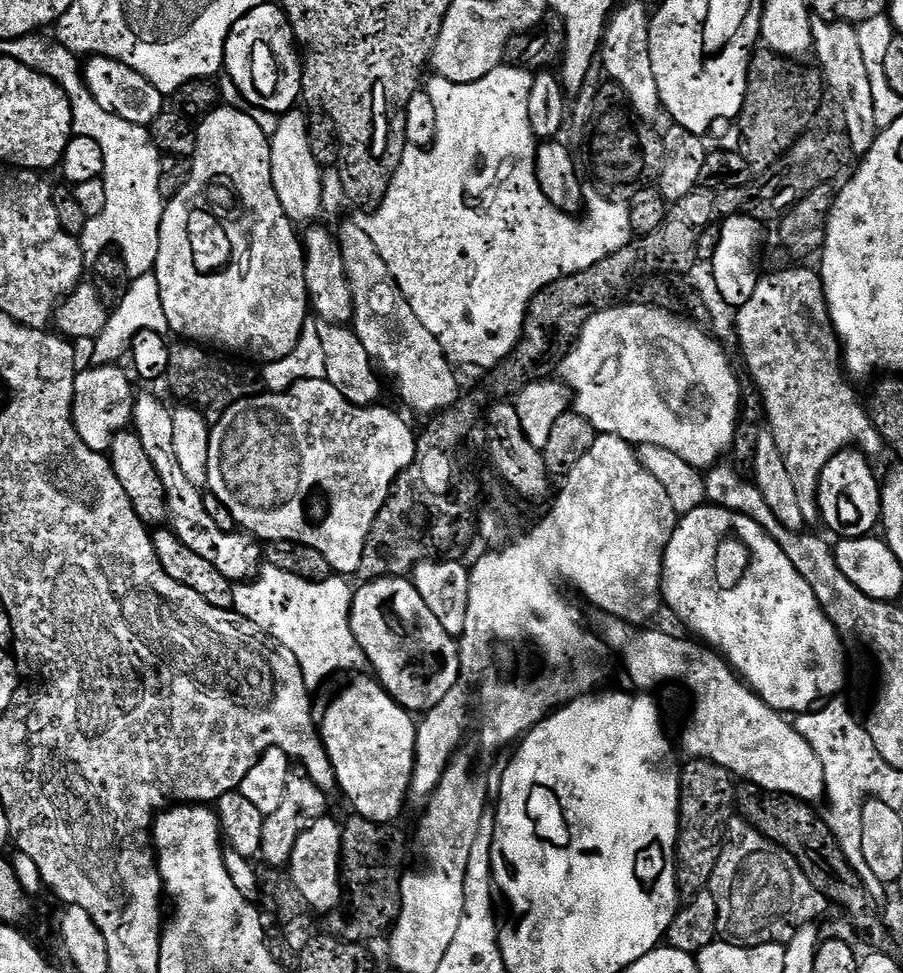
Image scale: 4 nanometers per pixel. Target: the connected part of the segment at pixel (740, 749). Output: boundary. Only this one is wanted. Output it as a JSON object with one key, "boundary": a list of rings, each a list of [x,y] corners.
{"boundary":[[[685,638],[682,642],[682,654],[684,654],[684,656],[698,656],[696,664],[694,664],[692,670],[690,670],[690,672],[692,672],[692,688],[694,688],[692,694],[696,694],[696,706],[690,704],[690,680],[685,682],[682,689],[682,716],[684,717],[684,721],[680,724],[680,740],[684,743],[685,750],[689,752],[687,755],[697,760],[709,760],[710,762],[714,762],[718,766],[730,770],[733,777],[739,778],[741,781],[743,781],[742,779],[748,780],[744,782],[758,788],[763,788],[765,792],[781,792],[787,796],[793,796],[799,800],[807,800],[809,802],[816,802],[816,799],[821,799],[821,797],[825,795],[822,764],[819,762],[818,754],[811,749],[810,742],[796,729],[795,723],[793,723],[787,715],[775,712],[759,694],[753,692],[752,689],[748,687],[747,683],[737,675],[732,665],[729,664],[719,652],[705,646],[703,643],[697,642],[695,639]]]}

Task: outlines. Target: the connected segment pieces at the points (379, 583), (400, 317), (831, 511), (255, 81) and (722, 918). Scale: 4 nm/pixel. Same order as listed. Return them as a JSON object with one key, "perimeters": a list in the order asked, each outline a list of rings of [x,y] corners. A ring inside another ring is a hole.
{"perimeters":[[[[383,576],[380,580],[369,580],[361,583],[355,589],[352,598],[352,630],[353,638],[355,643],[359,645],[359,648],[363,652],[363,659],[369,664],[372,663],[372,668],[375,679],[384,687],[385,691],[389,693],[395,700],[399,700],[401,704],[408,706],[410,705],[411,711],[416,714],[423,714],[432,708],[438,702],[442,702],[442,698],[448,691],[455,686],[456,681],[460,679],[461,668],[460,668],[460,650],[457,641],[448,633],[442,626],[442,622],[438,622],[438,618],[434,618],[434,614],[430,610],[430,606],[426,606],[426,602],[422,602],[422,594],[418,594],[418,590],[412,585],[411,579],[402,576]]],[[[348,220],[338,231],[342,262],[346,262],[346,274],[352,287],[352,323],[366,354],[378,365],[385,377],[392,376],[400,396],[416,412],[439,414],[456,405],[462,395],[456,381],[457,369],[440,343],[418,322],[418,314],[410,310],[410,302],[394,282],[382,254],[370,242],[363,223]]],[[[845,450],[839,452],[822,470],[820,475],[820,486],[818,489],[818,499],[820,501],[820,520],[832,532],[837,532],[837,537],[853,540],[859,536],[867,536],[873,531],[872,527],[881,523],[880,514],[880,493],[881,481],[876,481],[876,476],[872,473],[869,457],[859,450]]],[[[266,2],[233,26],[224,47],[223,71],[228,72],[233,86],[240,91],[243,103],[253,104],[248,105],[253,109],[283,114],[297,107],[296,99],[299,101],[302,96],[302,56],[279,3]]],[[[734,818],[728,824],[727,840],[714,866],[710,891],[718,910],[716,931],[719,939],[723,943],[737,944],[743,948],[763,944],[787,945],[803,924],[819,921],[819,916],[830,908],[828,897],[816,889],[814,882],[804,873],[802,866],[798,866],[794,857],[785,848],[778,847],[773,840],[754,834],[752,825],[740,818]]]]}

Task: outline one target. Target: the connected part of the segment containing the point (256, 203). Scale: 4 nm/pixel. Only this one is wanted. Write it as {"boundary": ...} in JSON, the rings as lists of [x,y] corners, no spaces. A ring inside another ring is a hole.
{"boundary":[[[217,106],[196,124],[196,152],[190,158],[192,173],[180,193],[165,203],[154,273],[161,290],[162,310],[171,331],[180,335],[177,337],[209,350],[260,360],[261,365],[272,364],[296,349],[304,323],[310,318],[304,245],[297,225],[282,210],[278,194],[274,194],[269,133],[262,130],[251,111],[224,107]]]}

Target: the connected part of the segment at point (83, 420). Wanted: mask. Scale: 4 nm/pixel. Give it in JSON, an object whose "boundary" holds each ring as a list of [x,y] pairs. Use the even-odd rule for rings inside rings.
{"boundary":[[[116,364],[86,368],[85,372],[83,369],[76,373],[72,424],[78,430],[78,438],[82,438],[82,442],[90,446],[90,450],[107,453],[112,447],[112,439],[131,425],[133,377],[127,371],[124,373]]]}

